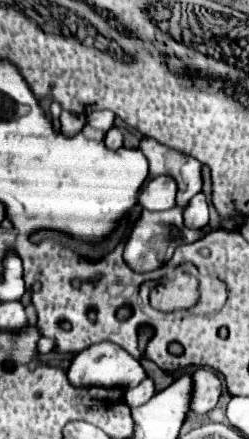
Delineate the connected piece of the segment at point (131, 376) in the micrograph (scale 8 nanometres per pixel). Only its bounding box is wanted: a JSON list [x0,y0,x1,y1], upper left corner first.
[68,342,146,388]

